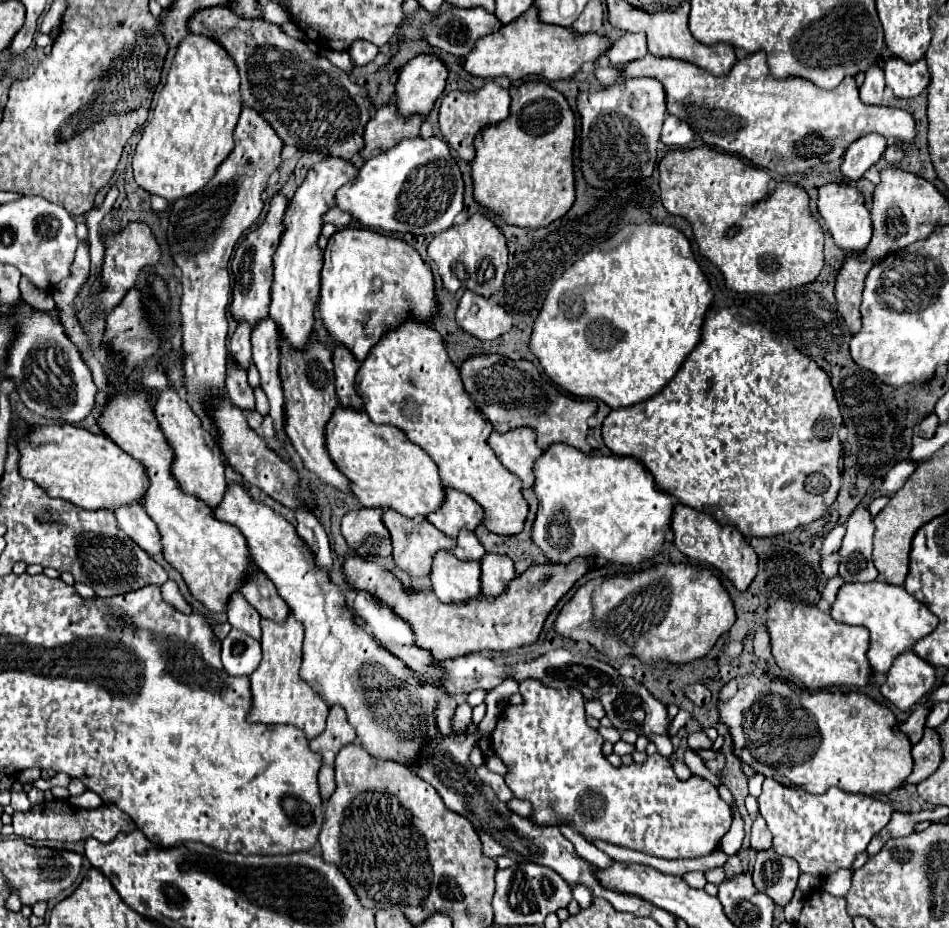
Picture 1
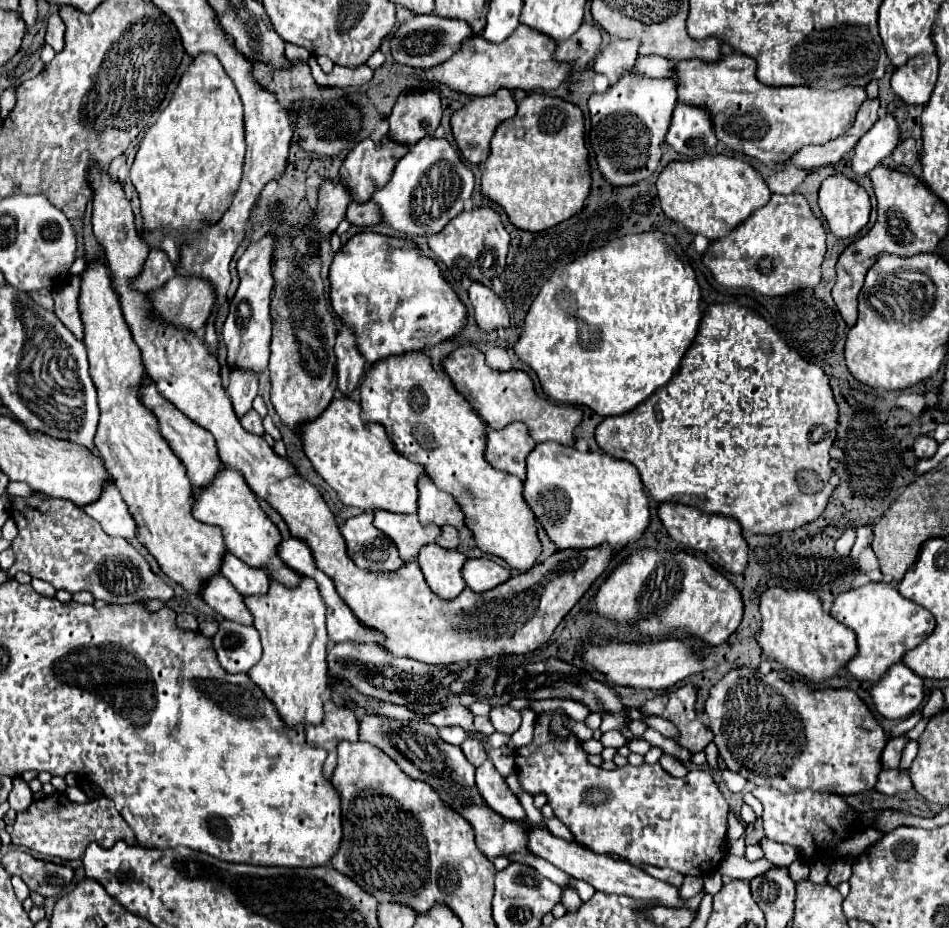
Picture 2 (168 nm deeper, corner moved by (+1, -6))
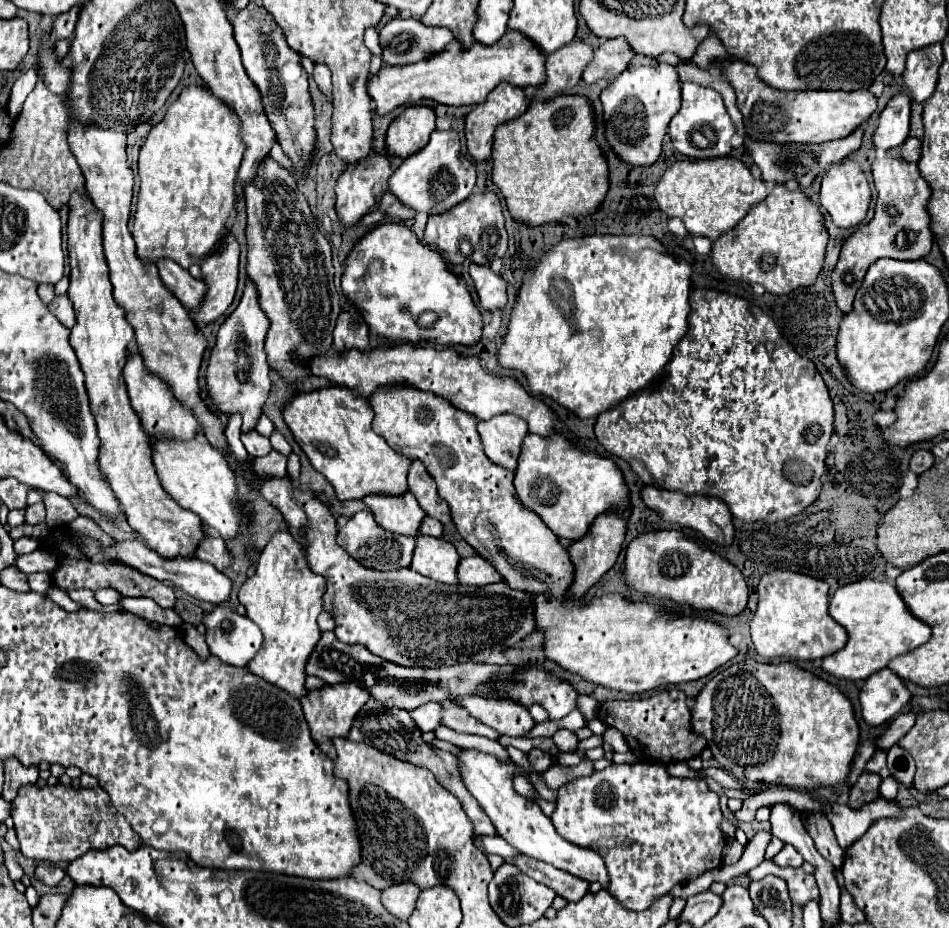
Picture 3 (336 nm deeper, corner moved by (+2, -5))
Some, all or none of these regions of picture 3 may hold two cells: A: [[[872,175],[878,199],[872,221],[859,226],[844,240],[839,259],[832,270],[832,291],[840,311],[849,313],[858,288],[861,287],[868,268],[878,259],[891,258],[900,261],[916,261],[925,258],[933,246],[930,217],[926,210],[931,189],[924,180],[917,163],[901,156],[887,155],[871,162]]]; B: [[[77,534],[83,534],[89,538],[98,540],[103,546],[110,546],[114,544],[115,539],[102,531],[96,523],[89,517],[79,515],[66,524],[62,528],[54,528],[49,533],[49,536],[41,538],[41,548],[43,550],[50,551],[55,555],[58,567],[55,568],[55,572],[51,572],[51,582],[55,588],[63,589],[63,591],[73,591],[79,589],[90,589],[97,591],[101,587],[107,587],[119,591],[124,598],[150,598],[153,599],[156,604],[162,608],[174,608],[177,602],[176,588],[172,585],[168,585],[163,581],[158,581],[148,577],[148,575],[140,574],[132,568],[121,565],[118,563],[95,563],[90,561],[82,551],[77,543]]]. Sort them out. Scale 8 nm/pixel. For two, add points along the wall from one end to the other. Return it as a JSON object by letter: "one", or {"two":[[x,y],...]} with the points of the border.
{"A":"one","B":"one"}

